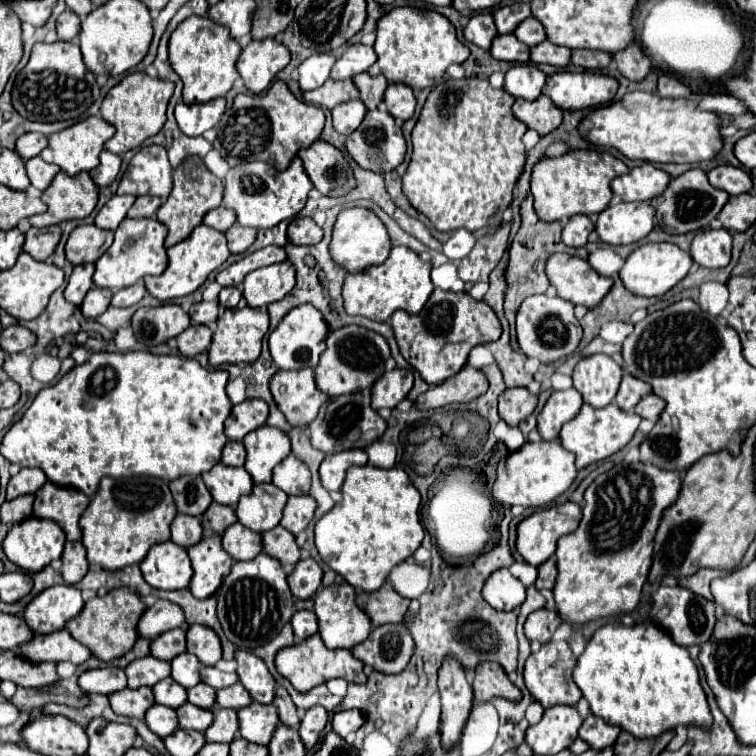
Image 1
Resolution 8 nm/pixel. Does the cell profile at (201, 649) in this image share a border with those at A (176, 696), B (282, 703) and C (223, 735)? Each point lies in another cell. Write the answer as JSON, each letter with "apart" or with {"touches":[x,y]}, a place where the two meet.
{"A":"apart","B":"apart","C":"apart"}

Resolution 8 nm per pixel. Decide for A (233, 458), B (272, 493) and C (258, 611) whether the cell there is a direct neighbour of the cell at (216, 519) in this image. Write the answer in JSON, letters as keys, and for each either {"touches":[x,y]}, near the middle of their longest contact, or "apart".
{"A":"apart","B":{"touches":[236,514]},"C":"apart"}

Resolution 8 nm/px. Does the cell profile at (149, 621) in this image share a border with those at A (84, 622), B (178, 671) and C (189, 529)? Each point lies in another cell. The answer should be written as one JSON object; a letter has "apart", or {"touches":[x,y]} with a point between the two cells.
{"A":{"touches":[139,621]},"B":"apart","C":"apart"}

